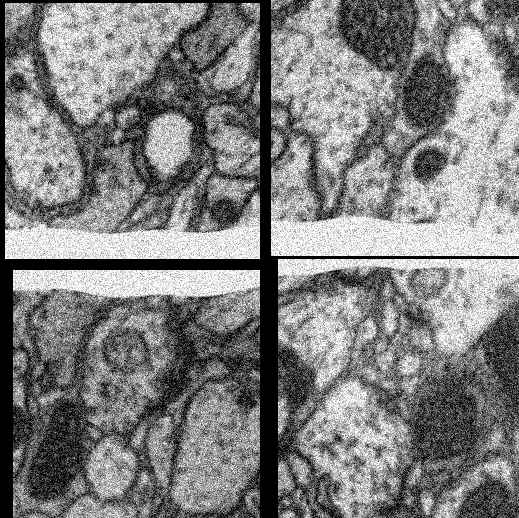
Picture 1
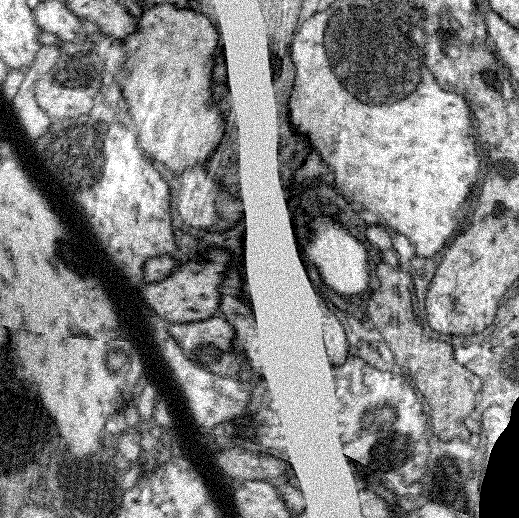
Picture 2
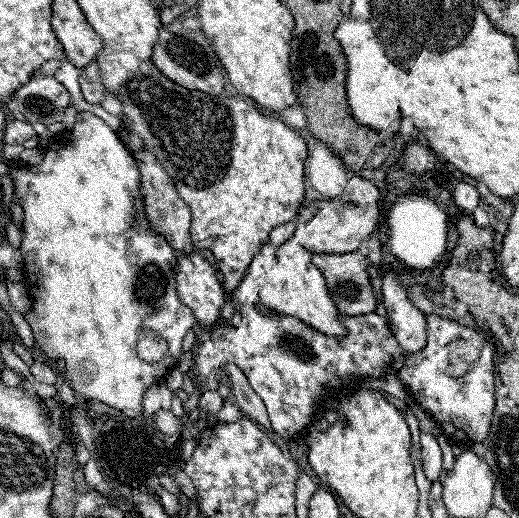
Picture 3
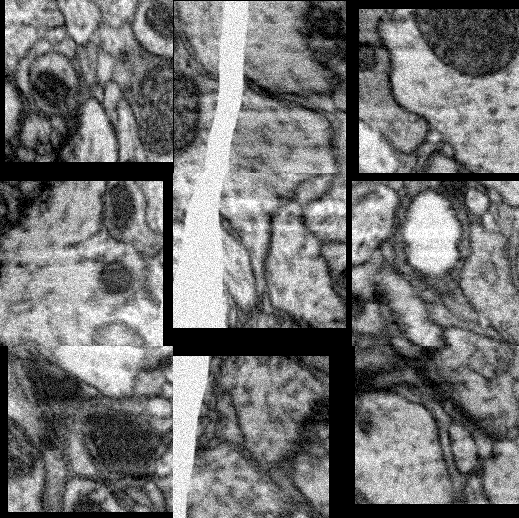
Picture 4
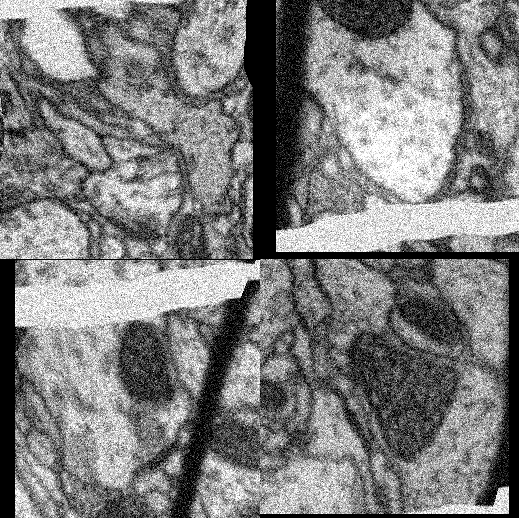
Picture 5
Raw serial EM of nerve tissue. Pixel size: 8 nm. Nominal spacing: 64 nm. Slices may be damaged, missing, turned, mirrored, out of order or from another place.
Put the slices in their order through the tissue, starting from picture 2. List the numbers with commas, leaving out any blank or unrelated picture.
2, 1, 4, 3, 5

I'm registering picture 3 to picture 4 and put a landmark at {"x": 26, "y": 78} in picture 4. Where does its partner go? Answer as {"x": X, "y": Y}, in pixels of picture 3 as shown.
{"x": 18, "y": 98}

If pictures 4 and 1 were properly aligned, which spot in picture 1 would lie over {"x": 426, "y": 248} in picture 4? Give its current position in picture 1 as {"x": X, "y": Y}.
{"x": 171, "y": 164}

